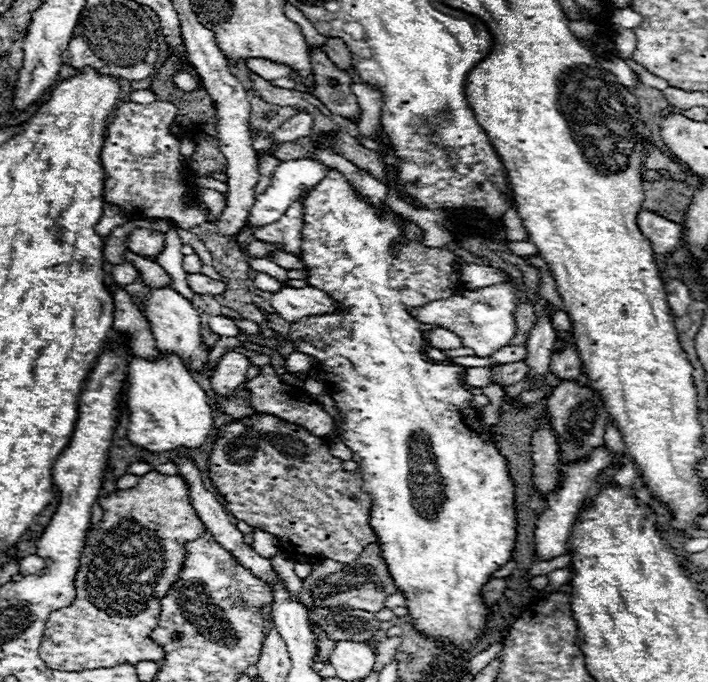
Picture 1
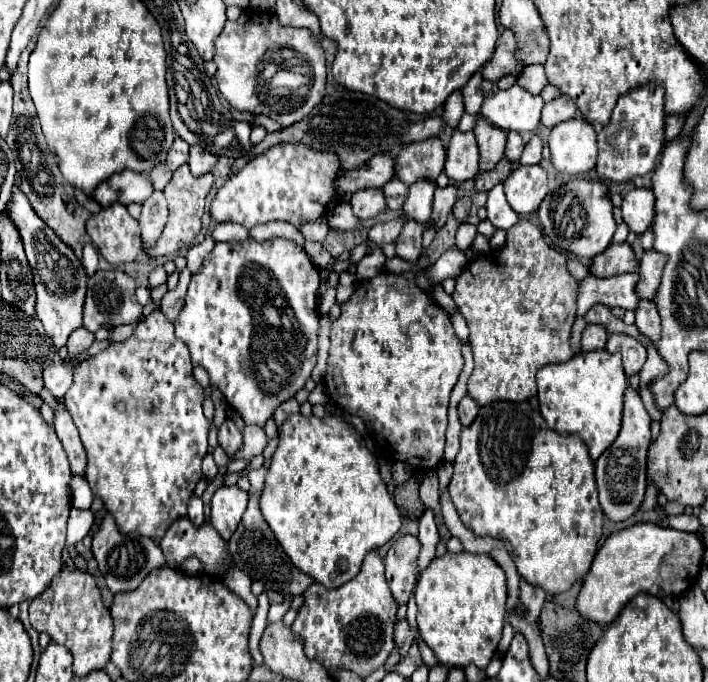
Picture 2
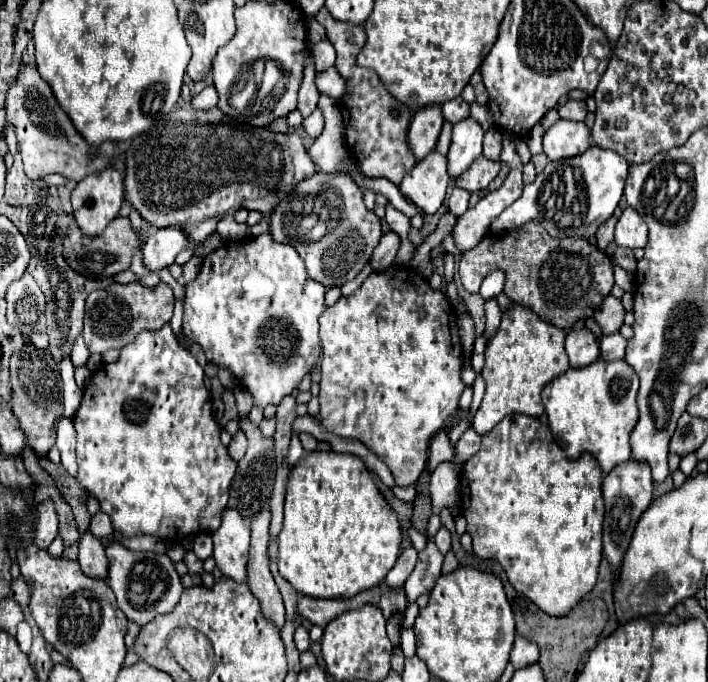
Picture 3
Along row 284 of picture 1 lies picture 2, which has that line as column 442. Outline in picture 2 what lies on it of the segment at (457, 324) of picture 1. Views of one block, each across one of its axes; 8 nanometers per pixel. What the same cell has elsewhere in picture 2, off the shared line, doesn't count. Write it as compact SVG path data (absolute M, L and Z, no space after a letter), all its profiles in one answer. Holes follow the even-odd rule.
M444 490L444 494L440 496L440 506L442 506L442 516L444 522L448 526L448 530L452 532L452 536L456 536L466 552L472 554L488 554L504 572L506 572L506 580L508 580L508 610L512 610L518 604L518 572L516 572L516 564L510 558L506 546L502 540L496 540L492 536L476 536L470 528L466 528L448 496L448 490Z

